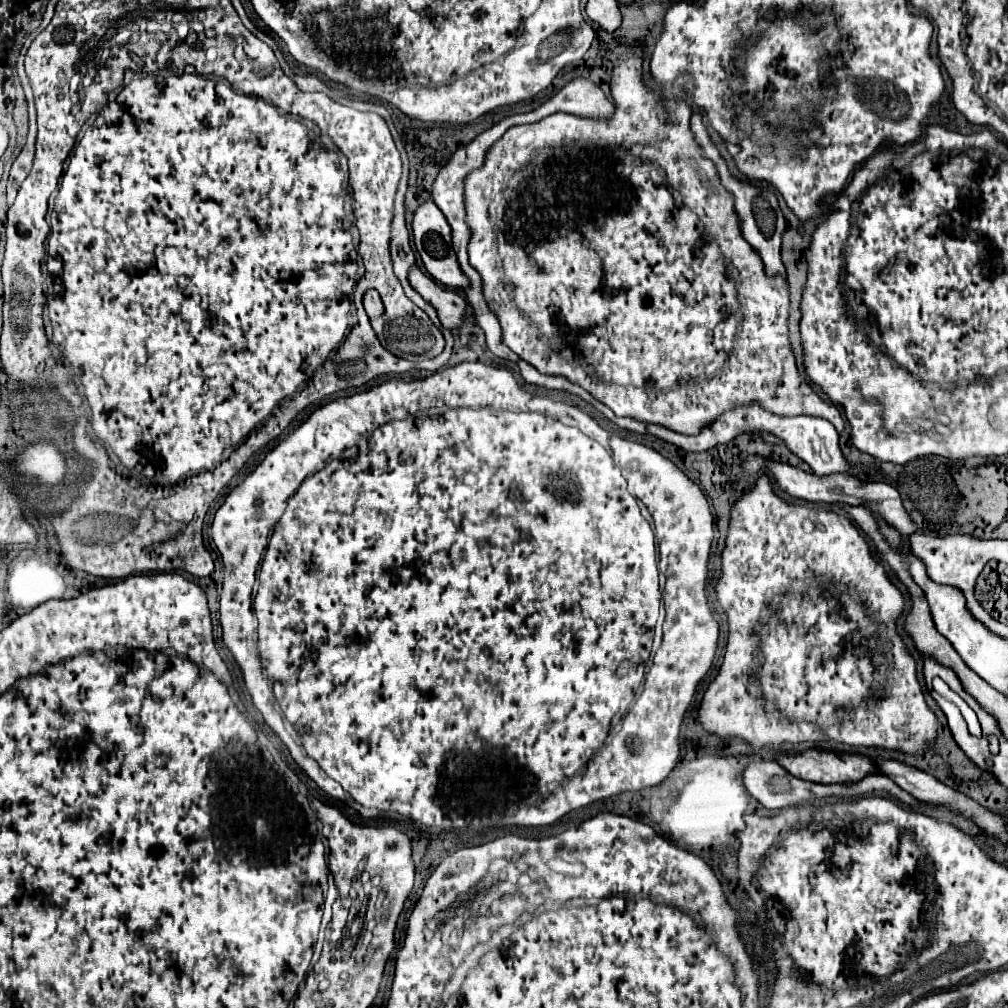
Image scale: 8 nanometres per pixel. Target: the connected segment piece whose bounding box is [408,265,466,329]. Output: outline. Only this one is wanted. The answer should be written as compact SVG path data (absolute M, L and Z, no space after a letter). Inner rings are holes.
M416 265L408 271L408 281L410 281L412 289L418 291L420 297L436 309L438 319L446 329L456 329L456 327L462 325L464 311L466 311L466 301L458 291L440 287L436 281L432 281Z

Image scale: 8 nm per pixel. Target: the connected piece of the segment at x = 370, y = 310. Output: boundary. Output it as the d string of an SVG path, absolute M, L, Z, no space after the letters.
M368 289L368 291L364 293L364 299L362 299L362 303L364 303L364 309L366 309L368 317L382 315L382 301L380 301L380 295L378 295L378 291L374 291L374 289Z

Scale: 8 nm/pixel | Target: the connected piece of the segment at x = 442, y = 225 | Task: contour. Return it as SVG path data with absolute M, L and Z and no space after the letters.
M426 201L422 203L416 211L414 211L414 217L412 217L412 233L414 233L414 245L424 261L424 267L426 271L442 285L448 285L448 287L466 287L468 279L466 275L462 275L460 271L460 265L458 265L458 259L456 259L456 253L452 249L452 237L450 237L450 225L446 221L446 217L442 215L442 211L436 207L434 201Z

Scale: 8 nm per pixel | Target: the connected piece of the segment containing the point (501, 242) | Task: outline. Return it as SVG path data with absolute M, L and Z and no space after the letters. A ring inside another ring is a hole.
M634 45L626 49L620 55L620 59L614 63L612 81L610 81L614 113L610 119L582 119L570 113L554 113L532 125L510 127L500 137L500 141L494 143L494 147L486 151L484 165L470 171L464 177L466 223L472 231L472 237L468 243L468 257L470 257L470 265L482 277L482 293L486 297L486 303L496 313L502 325L502 343L544 375L572 377L572 383L584 387L590 395L594 395L598 401L610 407L614 415L632 417L642 423L656 423L682 435L698 435L704 427L712 425L722 413L734 407L744 407L744 405L754 405L754 403L758 403L762 409L774 415L794 417L794 415L808 413L814 417L824 417L840 433L844 429L844 419L838 407L830 401L824 401L818 393L814 393L814 389L806 383L806 379L798 375L798 367L796 367L790 341L788 341L788 283L786 279L780 275L768 277L760 255L742 237L738 215L734 209L734 195L722 185L718 169L714 167L710 159L702 157L702 149L694 141L694 133L690 129L692 107L684 95L684 89L672 87L668 89L666 97L662 97L654 89L648 89L642 81L642 61L644 61L644 45ZM660 167L666 171L666 175L670 171L678 171L678 187L670 187L670 183L666 183L666 175L662 175Z

